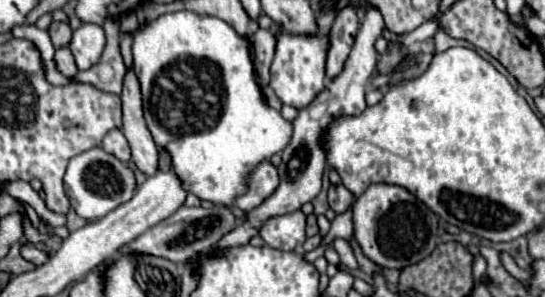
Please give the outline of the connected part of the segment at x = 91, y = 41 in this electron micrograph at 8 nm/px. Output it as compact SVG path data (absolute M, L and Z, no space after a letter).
M83 23L73 33L73 39L69 43L77 69L81 69L81 71L93 67L99 61L103 47L105 47L105 33L103 33L101 25L93 25L93 23Z

